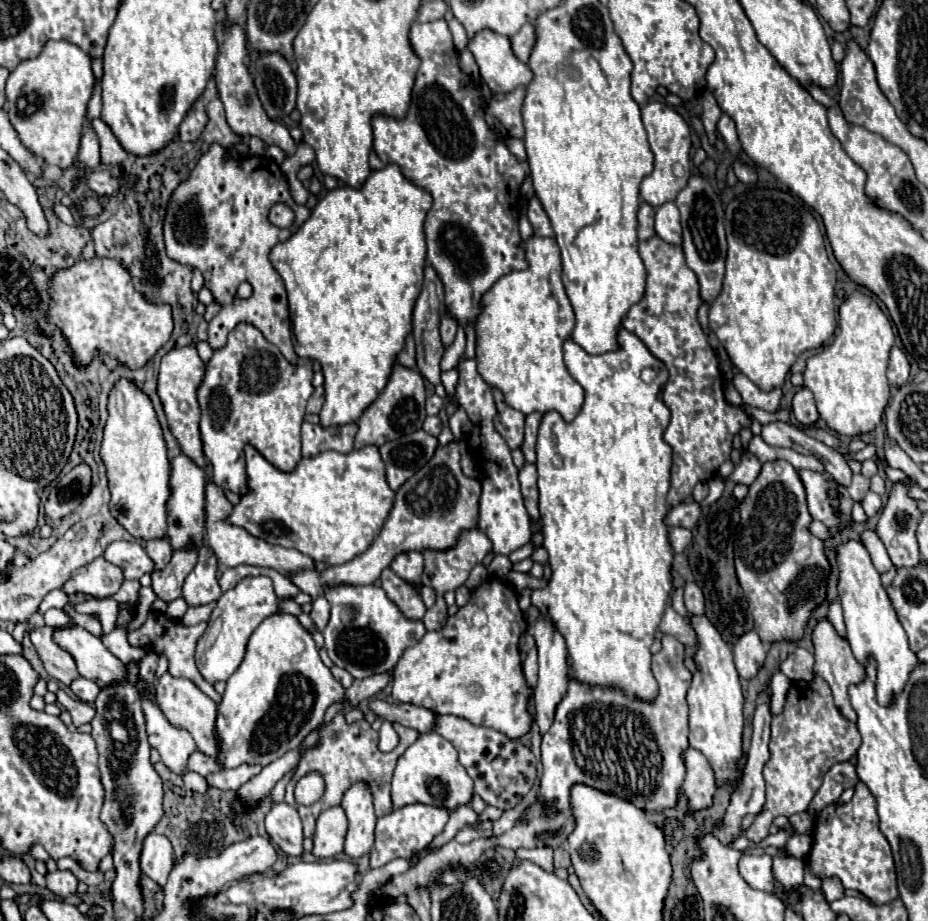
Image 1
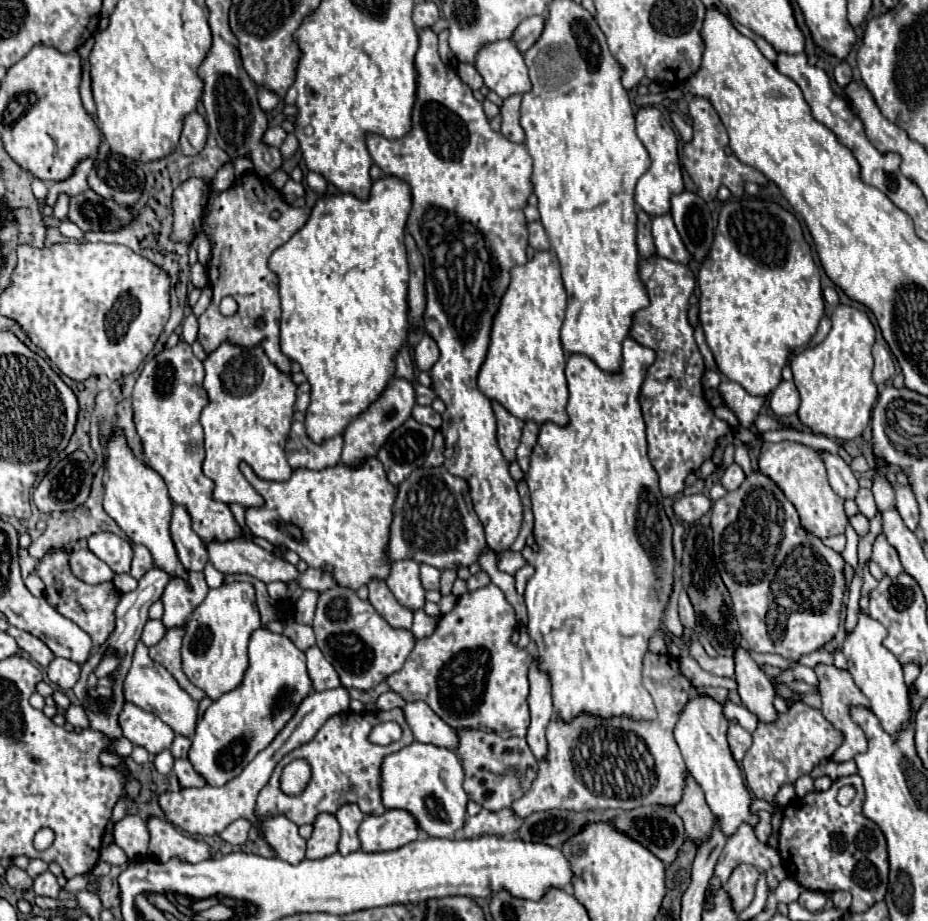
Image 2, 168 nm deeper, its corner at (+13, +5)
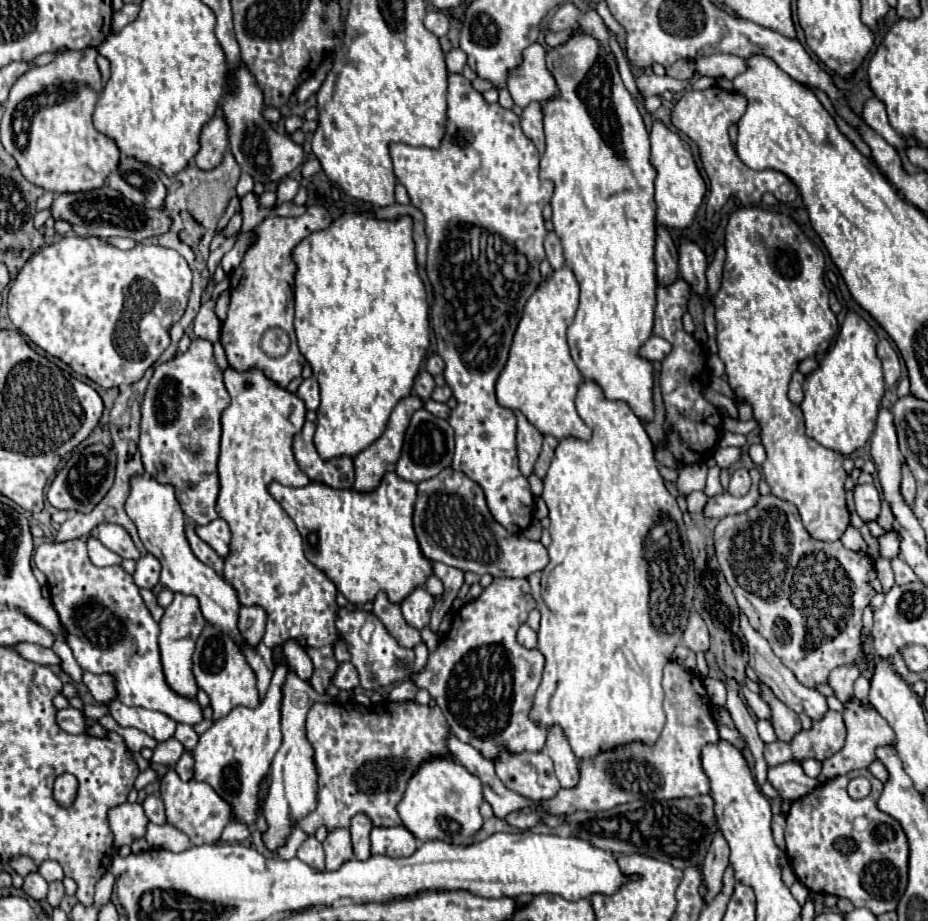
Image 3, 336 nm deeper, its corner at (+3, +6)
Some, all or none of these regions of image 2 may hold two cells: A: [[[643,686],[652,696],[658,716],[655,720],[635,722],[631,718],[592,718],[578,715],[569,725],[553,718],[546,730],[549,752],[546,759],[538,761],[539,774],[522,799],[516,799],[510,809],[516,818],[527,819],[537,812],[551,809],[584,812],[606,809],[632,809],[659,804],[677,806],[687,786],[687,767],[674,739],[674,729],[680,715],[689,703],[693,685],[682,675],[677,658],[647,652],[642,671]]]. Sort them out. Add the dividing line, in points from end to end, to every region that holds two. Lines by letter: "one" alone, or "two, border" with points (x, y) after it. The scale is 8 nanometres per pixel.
A: one

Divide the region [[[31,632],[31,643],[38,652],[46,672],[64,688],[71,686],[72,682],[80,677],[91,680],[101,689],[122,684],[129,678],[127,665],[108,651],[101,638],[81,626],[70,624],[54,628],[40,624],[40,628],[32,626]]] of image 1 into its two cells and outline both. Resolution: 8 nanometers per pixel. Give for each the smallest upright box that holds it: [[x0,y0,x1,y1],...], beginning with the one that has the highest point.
[[29,624,81,688],[53,624,129,689]]

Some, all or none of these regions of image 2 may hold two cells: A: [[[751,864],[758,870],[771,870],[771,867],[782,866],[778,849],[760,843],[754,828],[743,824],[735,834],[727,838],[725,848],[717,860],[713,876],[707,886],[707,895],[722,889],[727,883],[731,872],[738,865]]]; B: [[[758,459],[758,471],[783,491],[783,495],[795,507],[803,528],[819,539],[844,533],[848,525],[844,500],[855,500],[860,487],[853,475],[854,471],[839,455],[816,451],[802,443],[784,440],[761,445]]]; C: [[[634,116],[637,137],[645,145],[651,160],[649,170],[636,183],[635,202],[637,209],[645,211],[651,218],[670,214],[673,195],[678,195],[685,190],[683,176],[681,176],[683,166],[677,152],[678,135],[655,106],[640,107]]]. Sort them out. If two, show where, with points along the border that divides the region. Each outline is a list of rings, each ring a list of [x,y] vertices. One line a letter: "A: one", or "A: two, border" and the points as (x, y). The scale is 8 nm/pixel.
A: one
B: two, border (821, 452), (828, 484), (843, 500)
C: one

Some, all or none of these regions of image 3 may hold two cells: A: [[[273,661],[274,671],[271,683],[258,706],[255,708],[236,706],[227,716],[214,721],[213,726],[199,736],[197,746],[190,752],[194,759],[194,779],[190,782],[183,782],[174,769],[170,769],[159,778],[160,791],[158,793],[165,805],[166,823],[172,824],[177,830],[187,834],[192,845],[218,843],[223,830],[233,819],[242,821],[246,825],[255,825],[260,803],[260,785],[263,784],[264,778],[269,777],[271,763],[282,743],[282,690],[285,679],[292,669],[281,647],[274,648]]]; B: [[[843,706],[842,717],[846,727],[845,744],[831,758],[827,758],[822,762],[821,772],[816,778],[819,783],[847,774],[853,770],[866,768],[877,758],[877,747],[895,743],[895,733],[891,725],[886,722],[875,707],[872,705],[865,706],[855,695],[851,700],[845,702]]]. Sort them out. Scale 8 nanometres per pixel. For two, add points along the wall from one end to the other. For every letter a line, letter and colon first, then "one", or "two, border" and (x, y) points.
A: two, border (193, 779), (205, 781), (223, 797), (229, 803), (234, 818)
B: one

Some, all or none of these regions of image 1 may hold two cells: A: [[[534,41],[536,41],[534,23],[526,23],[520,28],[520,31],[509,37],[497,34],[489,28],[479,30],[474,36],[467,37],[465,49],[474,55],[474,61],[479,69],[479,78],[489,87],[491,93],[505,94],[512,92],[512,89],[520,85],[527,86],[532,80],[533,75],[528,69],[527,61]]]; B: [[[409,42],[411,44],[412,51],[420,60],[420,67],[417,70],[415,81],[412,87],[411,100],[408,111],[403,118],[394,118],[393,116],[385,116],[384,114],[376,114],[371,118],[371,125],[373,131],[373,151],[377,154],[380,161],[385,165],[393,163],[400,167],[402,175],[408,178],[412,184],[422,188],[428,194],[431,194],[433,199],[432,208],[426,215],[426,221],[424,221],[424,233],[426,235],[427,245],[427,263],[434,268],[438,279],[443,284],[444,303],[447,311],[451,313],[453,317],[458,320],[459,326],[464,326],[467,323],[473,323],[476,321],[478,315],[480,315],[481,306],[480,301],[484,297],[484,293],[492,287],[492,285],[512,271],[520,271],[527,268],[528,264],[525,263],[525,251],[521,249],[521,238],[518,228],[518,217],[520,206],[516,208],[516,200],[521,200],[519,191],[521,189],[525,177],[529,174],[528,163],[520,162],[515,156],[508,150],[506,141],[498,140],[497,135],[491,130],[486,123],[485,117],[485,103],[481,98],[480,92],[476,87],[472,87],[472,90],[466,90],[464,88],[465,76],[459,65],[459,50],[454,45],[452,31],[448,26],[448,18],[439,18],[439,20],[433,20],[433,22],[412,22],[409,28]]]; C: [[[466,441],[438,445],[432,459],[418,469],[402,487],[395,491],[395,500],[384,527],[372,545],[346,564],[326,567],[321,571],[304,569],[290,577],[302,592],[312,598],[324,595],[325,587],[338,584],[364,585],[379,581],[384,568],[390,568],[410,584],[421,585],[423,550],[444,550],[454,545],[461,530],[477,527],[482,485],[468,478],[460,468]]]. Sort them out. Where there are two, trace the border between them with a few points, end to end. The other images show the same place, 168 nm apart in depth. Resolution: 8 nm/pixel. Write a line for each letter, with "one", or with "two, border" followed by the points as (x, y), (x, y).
A: two, border (509, 37), (511, 52), (521, 62), (526, 63)
B: one
C: two, border (420, 552), (415, 549), (400, 551), (391, 560), (389, 566)

